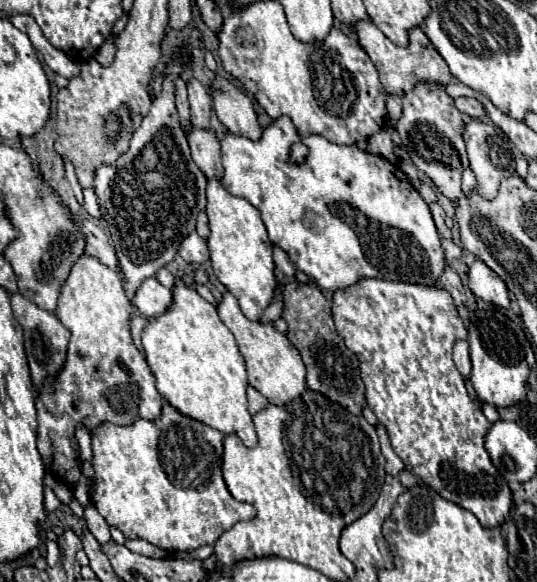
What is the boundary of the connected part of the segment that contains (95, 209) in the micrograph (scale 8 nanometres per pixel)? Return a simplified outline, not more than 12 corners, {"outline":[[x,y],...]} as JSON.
{"outline":[[84,190],[84,208],[90,216],[102,218],[92,190]]}

